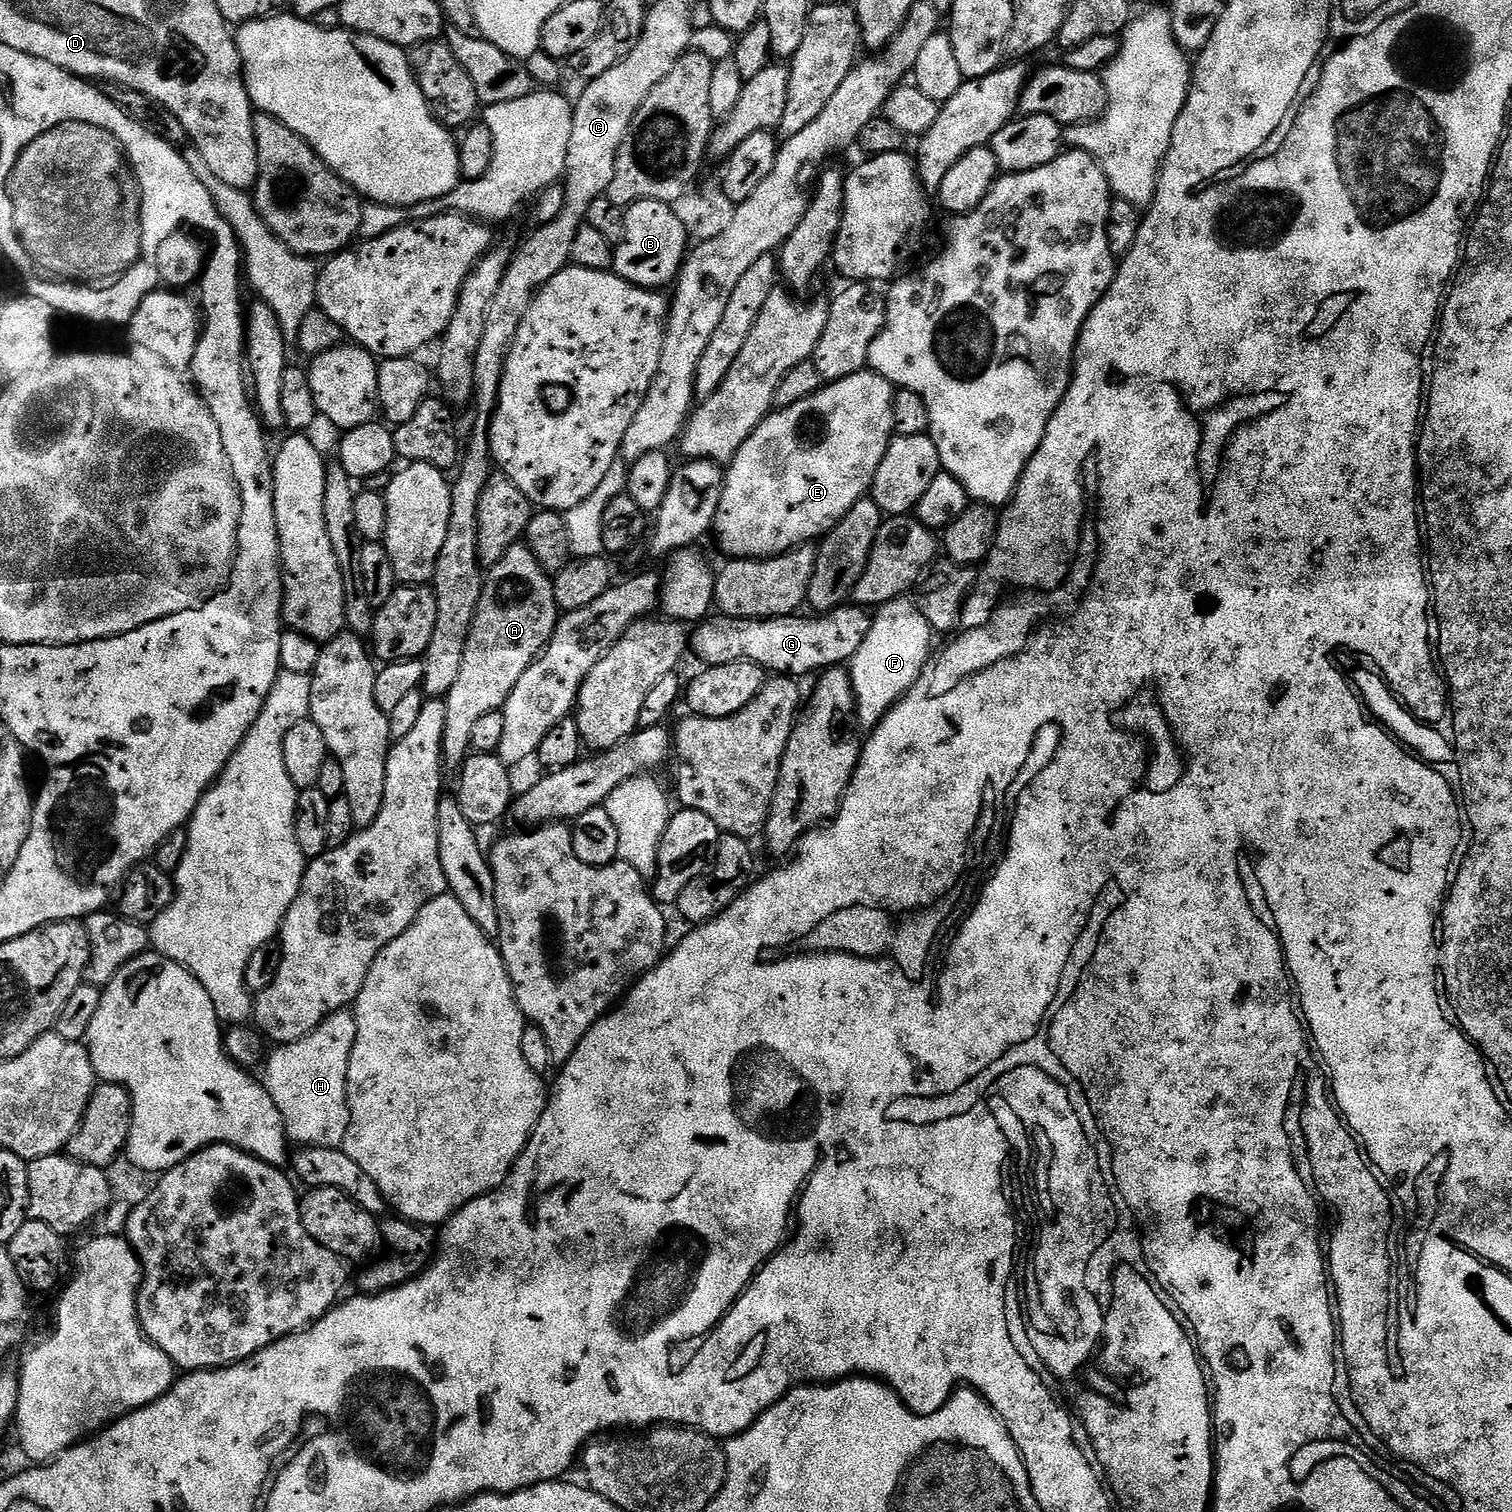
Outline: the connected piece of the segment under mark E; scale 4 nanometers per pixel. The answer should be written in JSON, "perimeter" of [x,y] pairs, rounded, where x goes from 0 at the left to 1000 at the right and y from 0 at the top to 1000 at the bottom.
{"perimeter":[[[572,245],[565,246],[556,251],[551,251],[546,253],[536,263],[530,263],[530,266],[525,266],[525,269],[514,270],[508,273],[507,276],[493,290],[488,298],[488,300],[481,308],[479,312],[479,323],[478,329],[475,332],[475,339],[471,346],[471,352],[474,354],[474,360],[479,365],[479,368],[487,370],[507,370],[511,368],[518,368],[519,365],[523,365],[525,362],[534,360],[535,358],[542,358],[547,354],[548,351],[558,342],[560,337],[565,335],[565,332],[572,330],[575,327],[578,313],[583,306],[583,303],[587,297],[587,292],[590,290],[590,263],[591,255],[582,249],[580,246]]]}

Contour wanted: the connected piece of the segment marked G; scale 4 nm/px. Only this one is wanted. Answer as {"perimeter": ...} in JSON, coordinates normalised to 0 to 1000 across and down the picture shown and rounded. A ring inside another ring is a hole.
{"perimeter":[[[565,398],[556,399],[555,402],[552,402],[551,405],[547,406],[534,406],[534,407],[529,408],[529,406],[524,406],[523,407],[513,407],[509,410],[487,410],[486,407],[479,407],[478,406],[474,407],[474,410],[472,409],[466,409],[465,411],[461,412],[456,418],[456,431],[464,437],[464,440],[472,442],[472,440],[480,440],[483,438],[496,438],[500,439],[501,441],[505,442],[506,445],[513,446],[514,447],[523,447],[524,448],[530,448],[529,447],[534,447],[542,446],[546,442],[554,442],[560,440],[565,435],[565,433],[567,433],[567,427],[570,427],[570,425],[573,425],[573,419],[575,419],[577,416],[577,405],[573,401],[569,401]]]}

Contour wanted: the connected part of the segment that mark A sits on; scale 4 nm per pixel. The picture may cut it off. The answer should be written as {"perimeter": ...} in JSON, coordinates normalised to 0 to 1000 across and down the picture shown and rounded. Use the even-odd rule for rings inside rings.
{"perimeter":[[[345,358],[337,361],[335,366],[326,376],[322,376],[321,383],[317,390],[317,397],[312,409],[312,416],[308,425],[308,433],[306,435],[306,443],[298,454],[294,463],[295,467],[295,480],[292,483],[291,499],[294,506],[299,509],[304,509],[310,502],[312,491],[311,487],[313,486],[314,479],[325,471],[330,471],[333,468],[335,462],[337,462],[337,456],[343,454],[343,448],[348,446],[348,443],[354,437],[362,427],[362,423],[368,418],[369,403],[366,396],[366,382],[358,377],[358,374],[349,360]]]}

